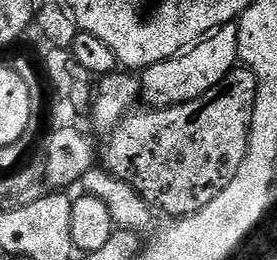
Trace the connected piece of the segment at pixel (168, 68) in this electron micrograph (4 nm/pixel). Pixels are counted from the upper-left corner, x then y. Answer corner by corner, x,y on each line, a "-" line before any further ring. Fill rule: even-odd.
234,24
223,25
194,47
182,52
177,57
170,57
156,65
142,70
140,96
150,108
167,108
183,105
200,98
220,85
236,68
239,61
239,31

